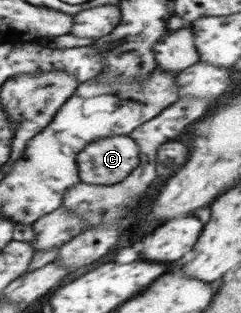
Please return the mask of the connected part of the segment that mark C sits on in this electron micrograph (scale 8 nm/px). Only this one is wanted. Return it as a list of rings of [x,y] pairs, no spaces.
[[[123,135],[99,139],[77,155],[77,165],[83,182],[113,185],[139,165],[139,145]]]

